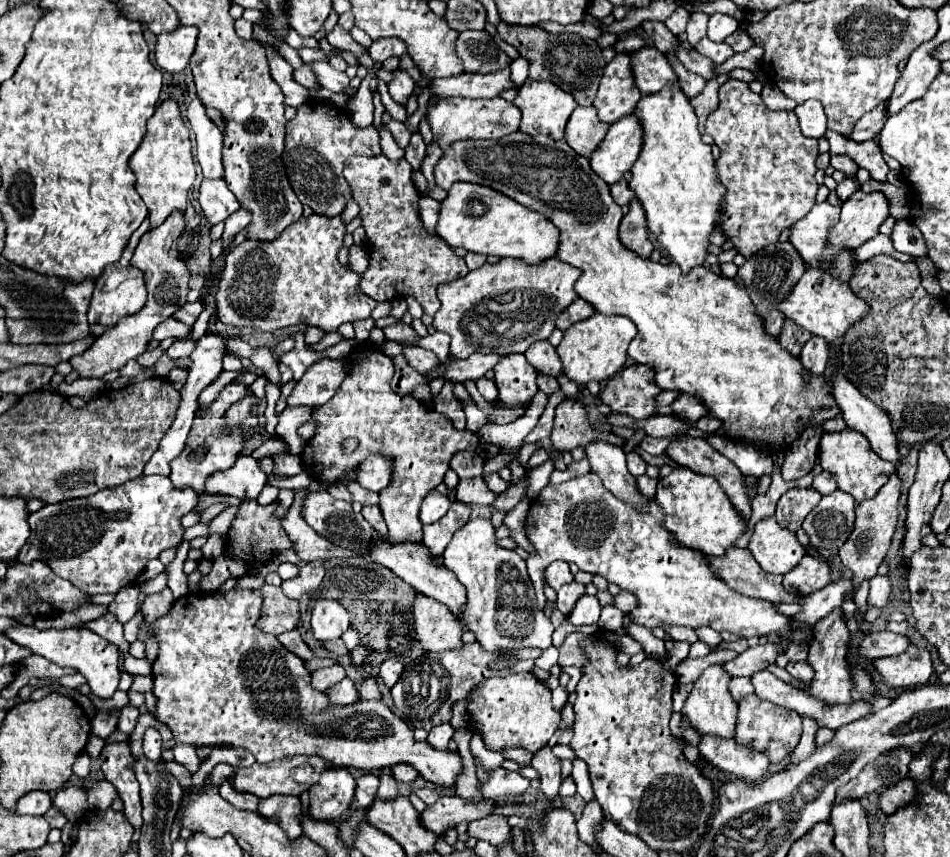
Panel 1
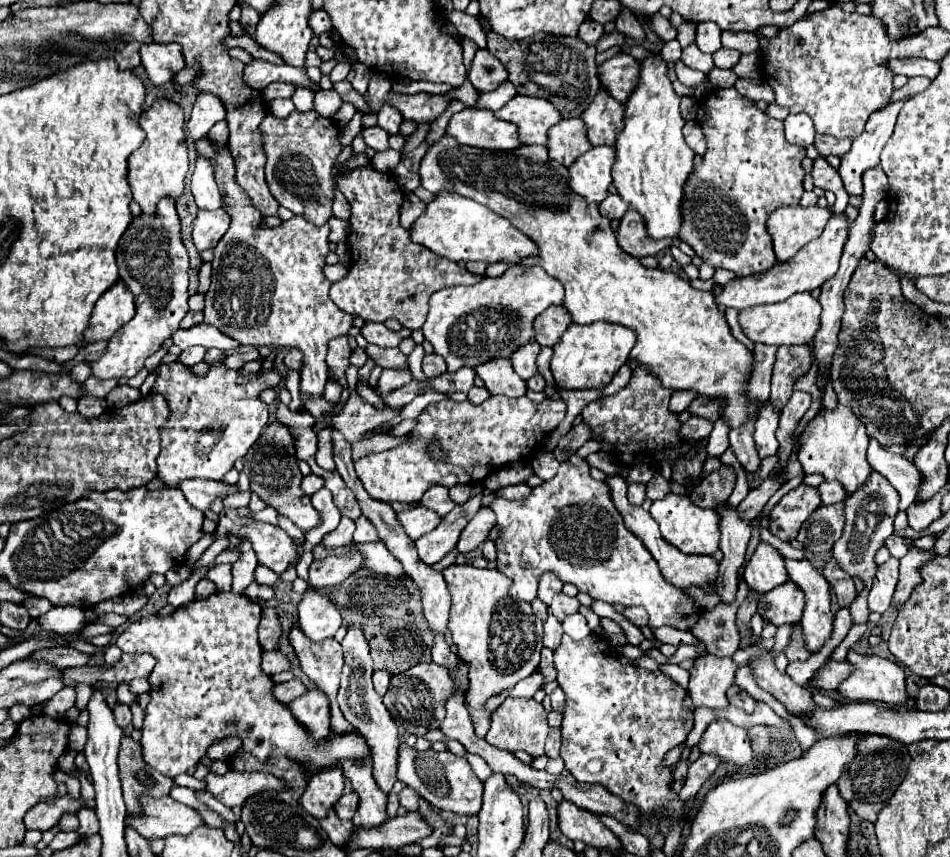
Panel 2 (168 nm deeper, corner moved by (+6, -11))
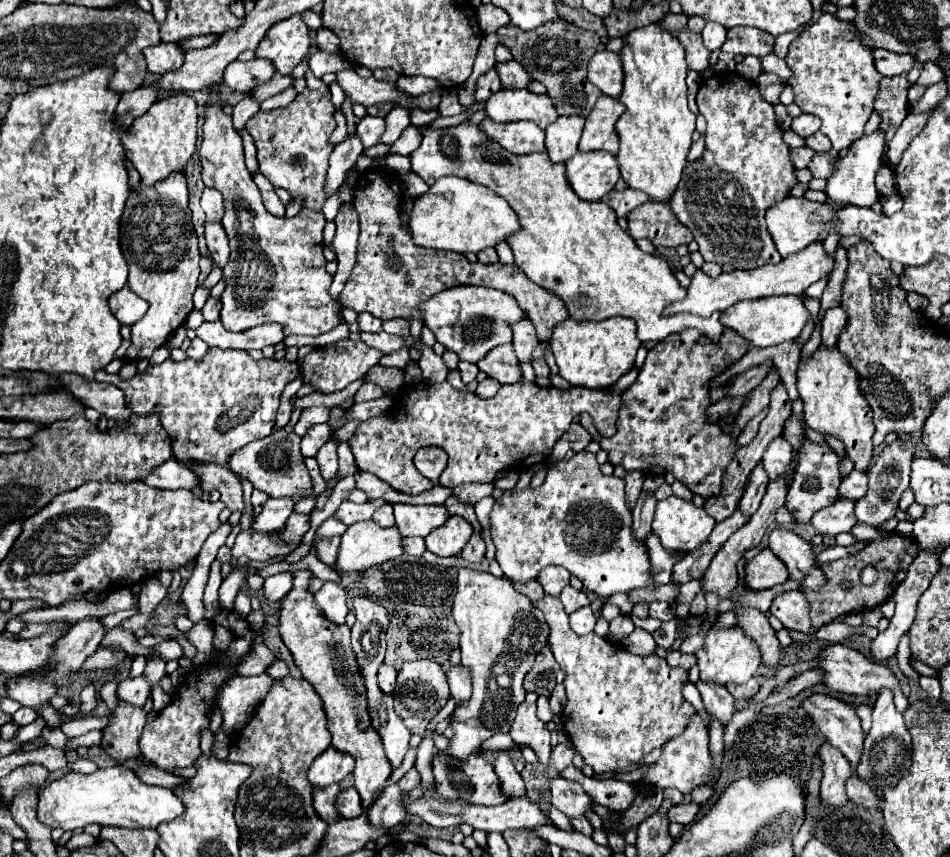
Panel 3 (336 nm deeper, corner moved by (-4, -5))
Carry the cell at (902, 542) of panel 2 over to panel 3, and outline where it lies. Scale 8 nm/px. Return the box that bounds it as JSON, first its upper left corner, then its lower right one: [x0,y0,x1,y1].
[851,522,885,540]

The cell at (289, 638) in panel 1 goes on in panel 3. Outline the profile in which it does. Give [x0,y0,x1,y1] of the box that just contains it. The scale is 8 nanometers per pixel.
[235,644,275,676]

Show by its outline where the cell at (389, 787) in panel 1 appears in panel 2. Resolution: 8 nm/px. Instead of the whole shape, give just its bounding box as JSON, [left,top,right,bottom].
[339,626,399,794]

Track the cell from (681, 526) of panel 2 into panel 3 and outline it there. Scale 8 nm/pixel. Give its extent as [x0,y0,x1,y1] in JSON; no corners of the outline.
[651,496,715,552]

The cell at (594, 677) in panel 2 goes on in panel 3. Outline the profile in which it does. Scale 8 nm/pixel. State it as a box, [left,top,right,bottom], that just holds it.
[533,594,695,774]

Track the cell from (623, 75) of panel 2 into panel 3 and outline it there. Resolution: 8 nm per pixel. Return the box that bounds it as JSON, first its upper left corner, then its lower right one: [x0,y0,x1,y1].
[587,52,623,98]

